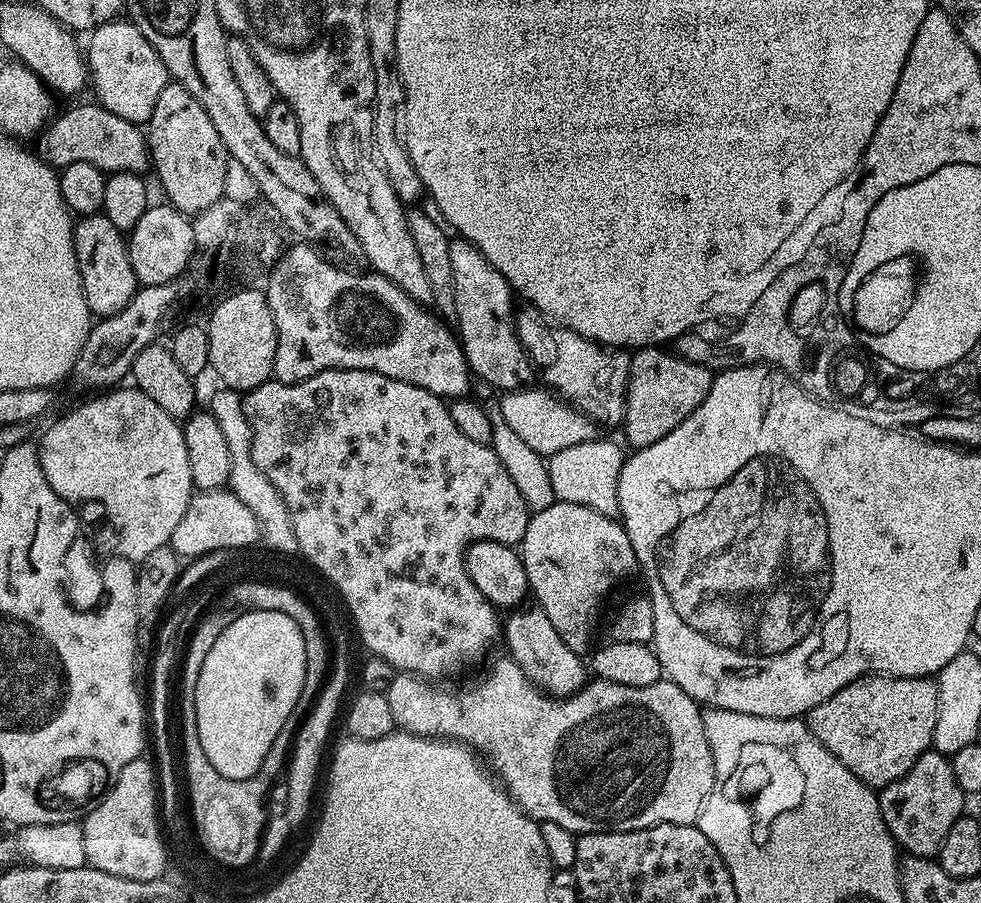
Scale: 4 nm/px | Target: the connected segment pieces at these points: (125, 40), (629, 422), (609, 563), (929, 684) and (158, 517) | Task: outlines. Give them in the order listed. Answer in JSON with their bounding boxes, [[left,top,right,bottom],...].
[[86,18,170,126],[624,346,713,449],[518,502,638,653],[806,674,940,790],[38,386,194,562]]

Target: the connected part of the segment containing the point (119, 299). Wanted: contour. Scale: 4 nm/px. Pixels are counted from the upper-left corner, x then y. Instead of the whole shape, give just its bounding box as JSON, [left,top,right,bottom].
[72,214,138,318]

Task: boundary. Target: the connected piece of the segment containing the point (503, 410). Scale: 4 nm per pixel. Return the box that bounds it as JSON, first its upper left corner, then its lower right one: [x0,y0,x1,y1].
[498,387,598,458]

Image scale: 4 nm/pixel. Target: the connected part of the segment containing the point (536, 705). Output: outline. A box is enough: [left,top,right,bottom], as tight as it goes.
[386,654,716,834]

